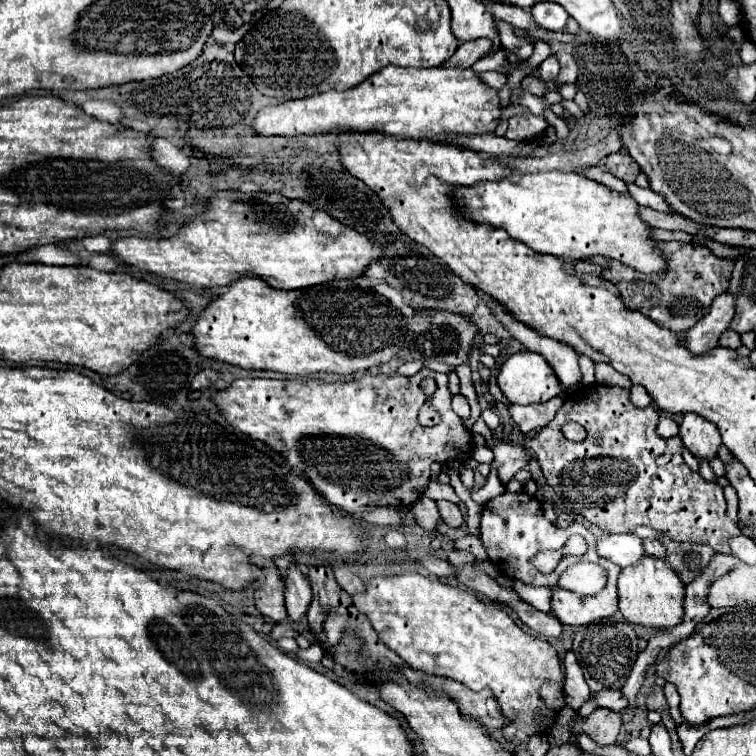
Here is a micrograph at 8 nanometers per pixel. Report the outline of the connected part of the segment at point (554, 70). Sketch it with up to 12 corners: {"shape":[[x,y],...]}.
{"shape":[[553,56],[539,66],[541,80],[557,82],[559,62]]}

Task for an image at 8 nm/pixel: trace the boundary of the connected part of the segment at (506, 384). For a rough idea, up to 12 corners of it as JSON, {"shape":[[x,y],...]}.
{"shape":[[543,356],[507,358],[497,384],[513,404],[565,392]]}

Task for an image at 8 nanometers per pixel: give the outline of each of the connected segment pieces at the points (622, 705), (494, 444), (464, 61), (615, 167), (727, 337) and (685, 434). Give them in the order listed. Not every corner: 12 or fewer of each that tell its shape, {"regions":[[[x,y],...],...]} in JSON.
{"regions":[[[621,690],[597,692],[591,696],[599,708],[623,712],[627,700]],[[487,440],[503,486],[529,462],[523,446]],[[489,40],[463,42],[445,66],[469,68],[491,48]],[[609,154],[603,160],[613,176],[635,182],[639,170],[629,154]],[[725,330],[719,338],[723,348],[739,348],[741,338],[737,332]],[[693,412],[683,414],[679,436],[697,458],[711,460],[719,428]]]}

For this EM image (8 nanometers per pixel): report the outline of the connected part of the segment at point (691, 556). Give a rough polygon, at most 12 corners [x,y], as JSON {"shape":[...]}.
{"shape":[[659,536],[665,562],[689,584],[713,550]]}

